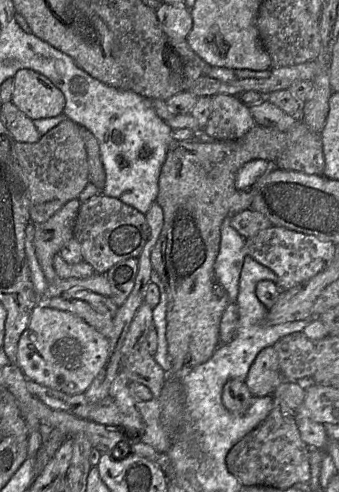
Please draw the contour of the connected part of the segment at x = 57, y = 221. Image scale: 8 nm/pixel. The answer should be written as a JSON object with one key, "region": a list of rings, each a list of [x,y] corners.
{"region":[[[79,198],[68,201],[64,204],[50,219],[44,223],[34,226],[34,247],[37,260],[47,282],[47,289],[44,296],[60,296],[63,292],[78,292],[88,290],[90,292],[110,297],[111,287],[107,280],[106,274],[94,273],[85,279],[60,279],[54,269],[54,257],[60,252],[63,246],[74,237],[74,225],[79,212],[81,202]]]}

